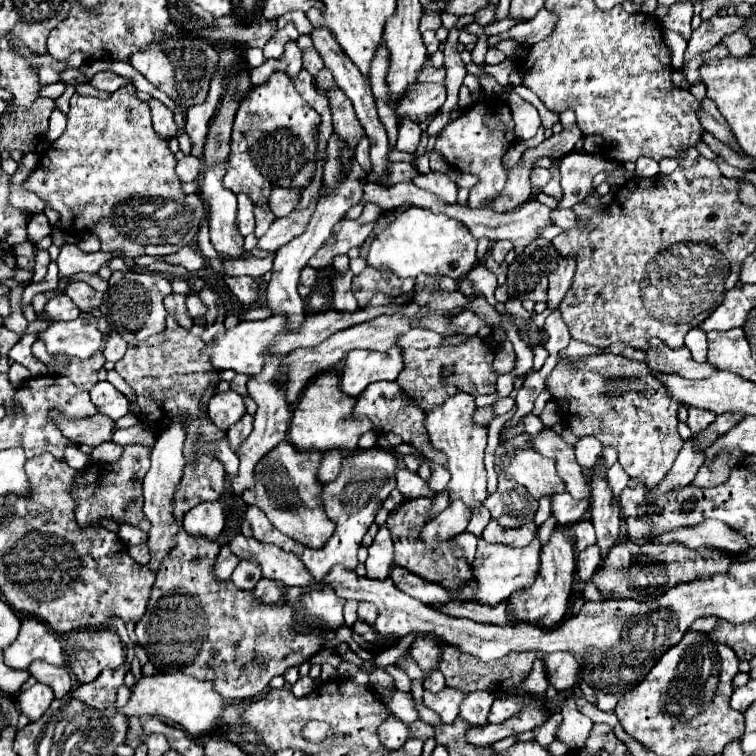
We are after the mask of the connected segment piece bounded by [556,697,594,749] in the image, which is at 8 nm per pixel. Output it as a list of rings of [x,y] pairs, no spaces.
[[[570,697],[566,701],[566,705],[562,707],[562,725],[560,725],[560,731],[558,731],[558,739],[564,741],[570,749],[576,749],[576,747],[582,747],[584,741],[588,739],[588,733],[592,729],[592,721],[588,717],[584,717],[578,707],[576,707],[576,699]]]

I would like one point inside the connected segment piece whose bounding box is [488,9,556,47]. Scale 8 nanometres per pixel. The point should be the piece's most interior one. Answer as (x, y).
(530, 32)

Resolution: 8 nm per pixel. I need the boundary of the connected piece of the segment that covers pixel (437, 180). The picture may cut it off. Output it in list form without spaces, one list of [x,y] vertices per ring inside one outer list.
[[[428,173],[428,175],[418,175],[414,179],[414,185],[434,193],[438,199],[446,201],[446,203],[456,203],[456,193],[458,187],[456,183],[452,183],[446,175],[438,175],[438,173]]]

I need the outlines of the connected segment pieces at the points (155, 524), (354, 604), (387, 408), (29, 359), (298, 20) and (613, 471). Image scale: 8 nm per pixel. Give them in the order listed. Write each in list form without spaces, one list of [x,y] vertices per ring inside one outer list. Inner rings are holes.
[[[172,423],[172,427],[164,431],[154,443],[152,467],[148,469],[144,477],[144,515],[152,525],[148,531],[148,547],[150,547],[150,557],[152,557],[148,567],[152,573],[158,573],[162,559],[172,549],[172,535],[176,535],[176,525],[172,523],[172,491],[176,483],[180,481],[180,471],[184,467],[182,445],[184,445],[184,429],[180,427],[180,423]]]
[[[348,600],[344,606],[344,625],[351,628],[352,625],[358,620],[357,609],[359,602],[356,600]]]
[[[376,381],[376,383],[372,383],[358,397],[352,415],[356,419],[360,419],[360,417],[370,419],[372,421],[372,431],[376,431],[376,433],[390,433],[392,431],[392,433],[400,435],[406,443],[412,443],[416,449],[420,449],[428,459],[444,463],[444,455],[434,451],[432,445],[428,443],[428,431],[426,431],[426,425],[424,425],[422,411],[408,399],[408,395],[402,391],[402,387],[396,381]]]
[[[26,333],[8,353],[8,357],[20,365],[24,365],[32,377],[44,377],[48,375],[48,367],[44,363],[40,363],[32,353],[30,353],[30,345],[38,339],[38,333]]]
[[[293,11],[284,14],[278,18],[277,28],[278,30],[284,28],[287,23],[293,21],[300,34],[308,34],[312,31],[313,26],[306,17],[306,14],[302,11]]]
[[[618,463],[608,469],[606,479],[608,479],[608,487],[610,487],[610,491],[612,491],[612,495],[614,495],[616,499],[620,497],[622,489],[624,489],[624,487],[628,485],[628,481],[630,481],[628,475],[624,475],[624,471],[620,471],[620,465],[618,465]]]

